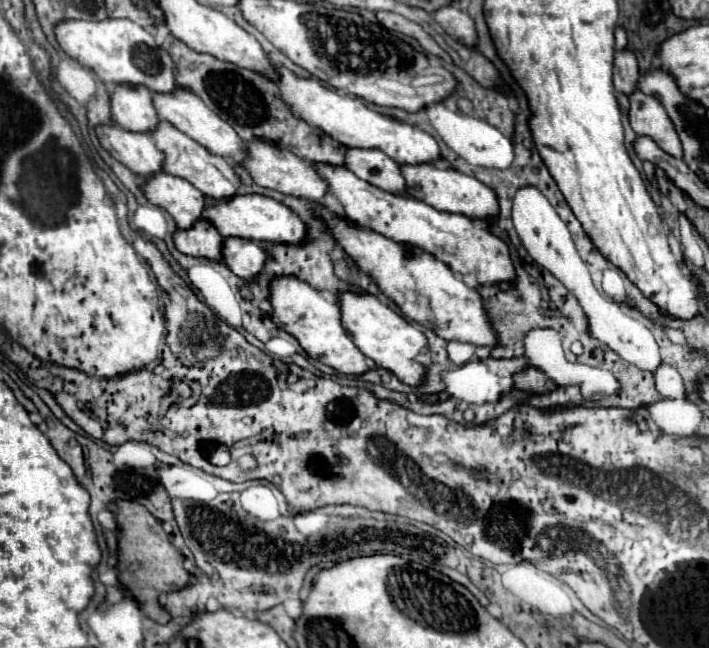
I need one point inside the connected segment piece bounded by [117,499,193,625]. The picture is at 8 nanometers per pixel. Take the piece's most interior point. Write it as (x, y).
(149, 564)

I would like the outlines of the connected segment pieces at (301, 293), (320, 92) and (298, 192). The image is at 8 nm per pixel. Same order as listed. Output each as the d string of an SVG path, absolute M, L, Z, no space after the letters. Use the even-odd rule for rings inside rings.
M281 277L271 283L271 305L273 305L273 323L293 335L303 351L325 363L331 365L335 371L345 375L363 375L369 371L369 359L355 347L351 337L341 325L341 309L335 301L321 295L317 289L309 287L305 281L295 277Z
M279 67L279 81L283 101L291 107L291 111L307 121L323 129L329 137L343 143L345 147L355 149L379 149L387 153L399 165L421 165L421 163L435 163L441 159L441 151L437 141L419 127L411 127L399 119L381 115L369 109L359 97L337 95L337 91L323 87L317 79L299 79L285 67Z
M265 141L249 143L249 159L243 163L243 167L251 173L251 177L257 185L267 187L267 189L275 189L283 195L293 195L293 197L301 197L301 199L309 199L309 201L319 203L329 193L327 181L317 173L317 169L311 163L303 161L301 157L295 157L287 149L279 149L277 145L271 145Z

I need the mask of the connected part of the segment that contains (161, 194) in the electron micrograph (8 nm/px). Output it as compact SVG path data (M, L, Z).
M157 173L147 179L145 195L153 205L169 211L179 229L195 227L195 223L203 219L201 213L207 209L207 197L199 193L199 189L169 173Z

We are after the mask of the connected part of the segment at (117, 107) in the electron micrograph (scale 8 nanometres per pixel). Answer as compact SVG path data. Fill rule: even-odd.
M113 87L111 117L121 129L131 133L153 133L161 123L153 105L153 95L147 87Z

